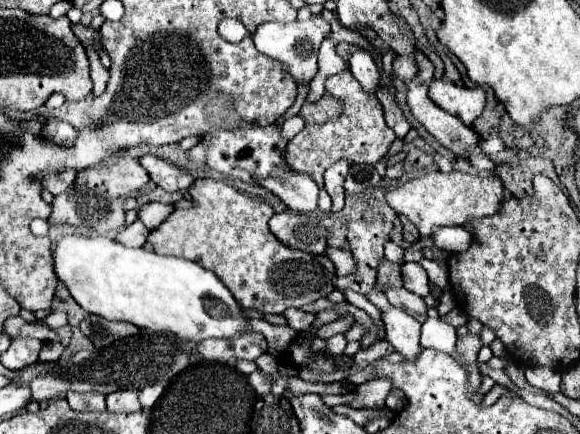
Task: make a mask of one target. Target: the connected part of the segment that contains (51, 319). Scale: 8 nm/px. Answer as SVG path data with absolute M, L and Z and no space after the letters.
M51 312L43 320L40 320L41 323L49 327L50 329L58 329L65 324L67 324L67 315L63 312Z

